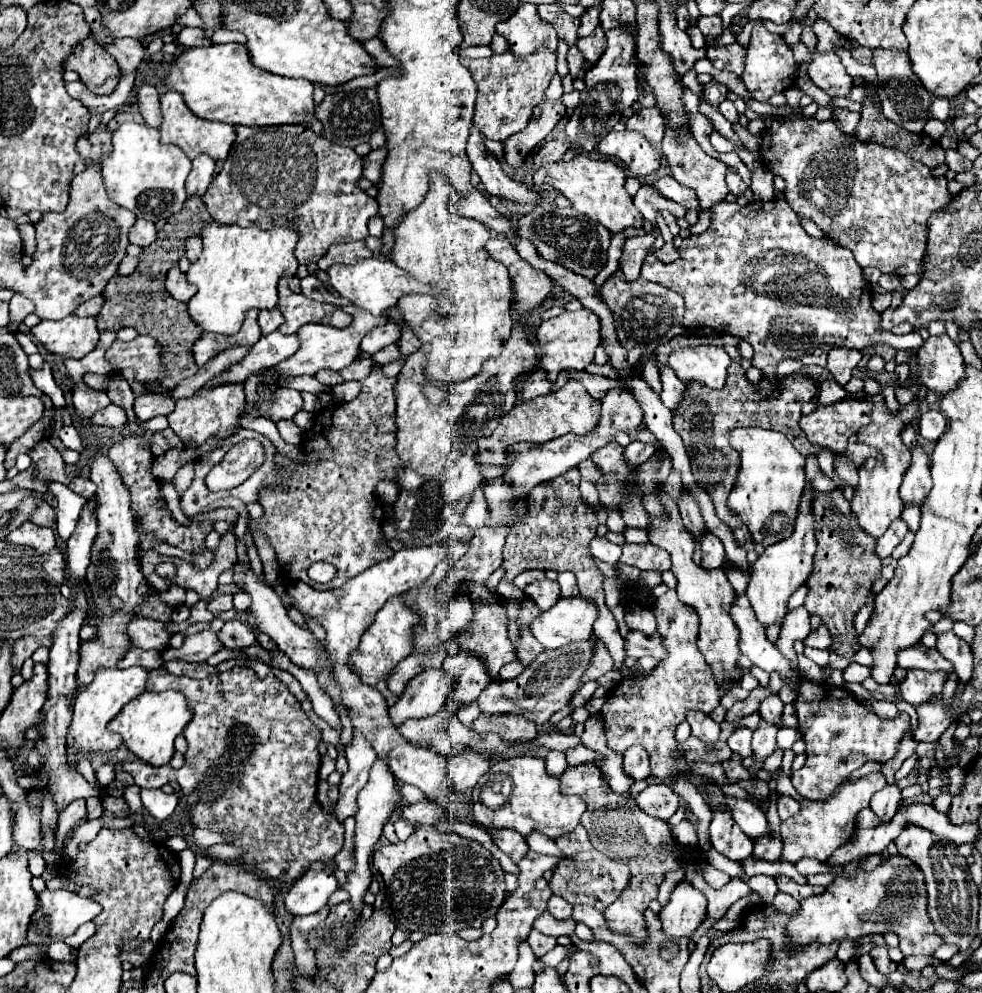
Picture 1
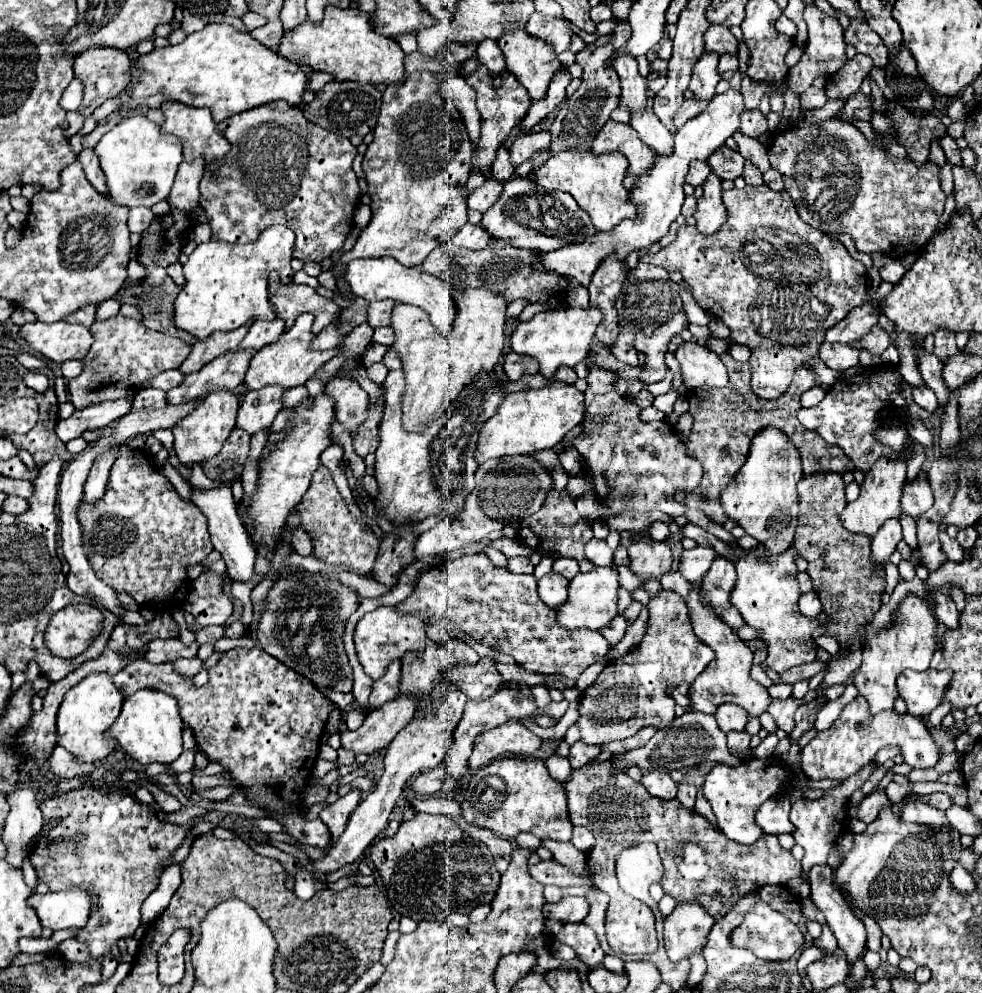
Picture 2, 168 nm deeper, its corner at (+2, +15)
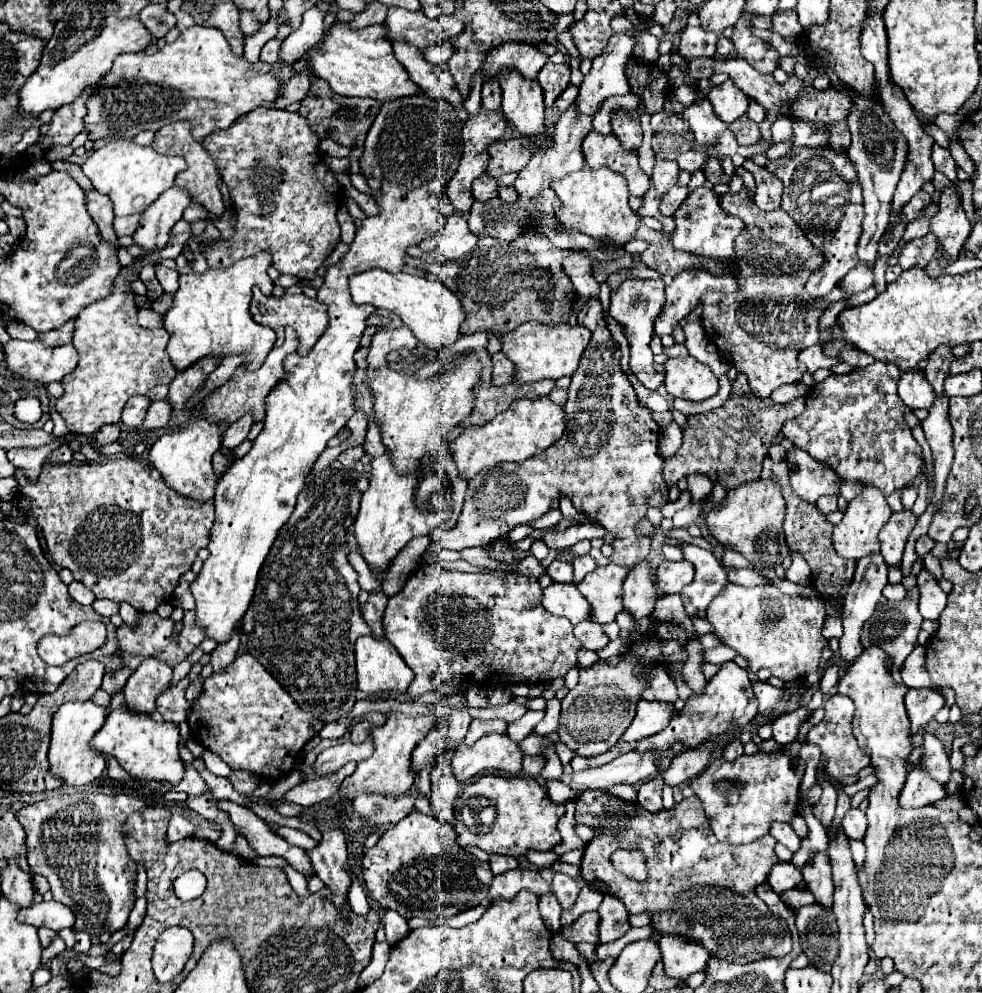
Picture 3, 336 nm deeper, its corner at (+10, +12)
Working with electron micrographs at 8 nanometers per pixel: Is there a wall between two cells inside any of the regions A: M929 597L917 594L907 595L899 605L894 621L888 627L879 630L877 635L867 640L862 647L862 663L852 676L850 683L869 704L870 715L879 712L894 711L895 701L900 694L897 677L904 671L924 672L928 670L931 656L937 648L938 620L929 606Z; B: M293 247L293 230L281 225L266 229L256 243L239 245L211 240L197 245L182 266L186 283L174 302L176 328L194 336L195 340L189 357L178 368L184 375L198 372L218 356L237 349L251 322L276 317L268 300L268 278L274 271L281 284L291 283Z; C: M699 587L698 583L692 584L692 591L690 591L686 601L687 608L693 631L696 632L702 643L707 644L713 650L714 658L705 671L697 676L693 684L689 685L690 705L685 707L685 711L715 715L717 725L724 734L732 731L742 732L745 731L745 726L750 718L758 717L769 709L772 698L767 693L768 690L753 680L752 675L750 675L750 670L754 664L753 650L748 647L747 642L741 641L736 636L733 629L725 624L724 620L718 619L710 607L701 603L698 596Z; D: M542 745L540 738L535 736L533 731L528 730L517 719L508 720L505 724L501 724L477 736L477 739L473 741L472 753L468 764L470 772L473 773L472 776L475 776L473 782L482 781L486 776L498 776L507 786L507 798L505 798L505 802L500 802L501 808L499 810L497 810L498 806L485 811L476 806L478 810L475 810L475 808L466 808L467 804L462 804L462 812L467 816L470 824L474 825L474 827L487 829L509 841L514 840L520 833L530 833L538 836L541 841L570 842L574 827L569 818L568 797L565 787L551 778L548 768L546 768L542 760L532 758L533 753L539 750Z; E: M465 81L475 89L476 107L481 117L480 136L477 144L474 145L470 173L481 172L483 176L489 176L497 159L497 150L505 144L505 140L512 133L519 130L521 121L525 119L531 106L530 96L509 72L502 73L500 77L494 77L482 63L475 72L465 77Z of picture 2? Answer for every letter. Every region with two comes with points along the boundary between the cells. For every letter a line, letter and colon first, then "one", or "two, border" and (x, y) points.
A: one
B: two, border (250, 323), (248, 322), (231, 331), (215, 331), (207, 338), (195, 341)
C: two, border (715, 714), (716, 710), (723, 703), (730, 702), (744, 708), (752, 716)
D: two, border (531, 758), (506, 755), (494, 759), (486, 766), (472, 772)
E: one

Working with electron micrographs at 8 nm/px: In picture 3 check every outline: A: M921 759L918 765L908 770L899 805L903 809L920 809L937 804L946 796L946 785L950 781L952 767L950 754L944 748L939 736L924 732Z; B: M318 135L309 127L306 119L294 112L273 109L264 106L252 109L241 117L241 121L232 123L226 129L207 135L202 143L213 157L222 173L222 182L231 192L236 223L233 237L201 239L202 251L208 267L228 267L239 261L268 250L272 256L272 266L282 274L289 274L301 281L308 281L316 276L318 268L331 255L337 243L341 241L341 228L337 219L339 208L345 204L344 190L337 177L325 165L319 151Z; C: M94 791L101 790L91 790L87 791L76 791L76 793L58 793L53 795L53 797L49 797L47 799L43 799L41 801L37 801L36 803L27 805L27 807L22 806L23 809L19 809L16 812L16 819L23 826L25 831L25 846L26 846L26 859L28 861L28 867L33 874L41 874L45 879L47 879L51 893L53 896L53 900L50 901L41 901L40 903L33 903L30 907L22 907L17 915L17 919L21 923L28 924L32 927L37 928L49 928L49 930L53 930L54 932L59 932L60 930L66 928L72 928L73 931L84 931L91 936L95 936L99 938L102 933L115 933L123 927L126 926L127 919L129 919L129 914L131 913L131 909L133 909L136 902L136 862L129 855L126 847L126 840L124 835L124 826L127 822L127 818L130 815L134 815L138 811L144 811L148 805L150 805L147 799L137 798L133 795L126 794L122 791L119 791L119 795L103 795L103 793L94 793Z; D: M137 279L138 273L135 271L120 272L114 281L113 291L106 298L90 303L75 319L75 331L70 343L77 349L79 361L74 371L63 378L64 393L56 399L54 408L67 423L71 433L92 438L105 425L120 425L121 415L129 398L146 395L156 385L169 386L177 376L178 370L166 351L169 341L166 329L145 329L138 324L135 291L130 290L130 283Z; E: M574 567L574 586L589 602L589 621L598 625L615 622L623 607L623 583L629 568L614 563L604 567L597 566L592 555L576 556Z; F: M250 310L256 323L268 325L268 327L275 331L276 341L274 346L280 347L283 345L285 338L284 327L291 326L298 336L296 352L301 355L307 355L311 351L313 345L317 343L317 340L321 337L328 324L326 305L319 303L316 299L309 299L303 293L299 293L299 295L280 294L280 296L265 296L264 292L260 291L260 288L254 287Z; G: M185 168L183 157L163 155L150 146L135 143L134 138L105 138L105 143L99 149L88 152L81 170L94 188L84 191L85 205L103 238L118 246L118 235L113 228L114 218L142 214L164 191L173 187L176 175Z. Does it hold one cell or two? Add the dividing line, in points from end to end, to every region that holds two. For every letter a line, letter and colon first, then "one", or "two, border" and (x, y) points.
A: two, border (917, 767), (921, 767), (932, 778), (945, 785)
B: one
C: two, border (53, 900), (65, 904), (70, 909), (75, 919), (72, 928)
D: one
E: two, border (598, 566), (590, 570), (580, 580), (574, 582)
F: one
G: two, border (94, 188), (108, 198), (115, 216)

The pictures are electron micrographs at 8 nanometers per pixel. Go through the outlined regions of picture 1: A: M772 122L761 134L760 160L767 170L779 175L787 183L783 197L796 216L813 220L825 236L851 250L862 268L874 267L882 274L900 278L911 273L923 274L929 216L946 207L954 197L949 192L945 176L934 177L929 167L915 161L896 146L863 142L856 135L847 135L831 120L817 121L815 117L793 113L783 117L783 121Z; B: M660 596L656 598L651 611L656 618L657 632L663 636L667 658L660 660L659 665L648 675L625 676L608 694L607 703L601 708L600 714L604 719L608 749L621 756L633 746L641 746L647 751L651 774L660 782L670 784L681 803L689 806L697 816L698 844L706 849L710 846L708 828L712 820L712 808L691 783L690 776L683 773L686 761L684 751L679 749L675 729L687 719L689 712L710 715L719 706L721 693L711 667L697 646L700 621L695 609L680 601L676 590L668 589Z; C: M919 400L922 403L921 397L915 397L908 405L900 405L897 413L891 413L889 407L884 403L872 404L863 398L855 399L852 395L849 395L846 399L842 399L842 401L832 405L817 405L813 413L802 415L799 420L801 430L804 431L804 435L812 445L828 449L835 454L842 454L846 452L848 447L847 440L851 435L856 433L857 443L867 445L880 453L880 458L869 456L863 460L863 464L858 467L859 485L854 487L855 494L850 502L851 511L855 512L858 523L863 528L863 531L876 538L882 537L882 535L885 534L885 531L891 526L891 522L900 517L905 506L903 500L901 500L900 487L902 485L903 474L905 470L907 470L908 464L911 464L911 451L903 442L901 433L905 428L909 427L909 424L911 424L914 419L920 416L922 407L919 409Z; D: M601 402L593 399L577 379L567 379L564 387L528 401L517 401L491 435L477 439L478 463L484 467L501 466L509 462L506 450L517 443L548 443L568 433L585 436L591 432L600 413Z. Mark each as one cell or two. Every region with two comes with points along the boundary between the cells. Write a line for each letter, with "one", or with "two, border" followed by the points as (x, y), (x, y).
A: one
B: one
C: two, border (872, 404), (869, 421), (856, 432)
D: one

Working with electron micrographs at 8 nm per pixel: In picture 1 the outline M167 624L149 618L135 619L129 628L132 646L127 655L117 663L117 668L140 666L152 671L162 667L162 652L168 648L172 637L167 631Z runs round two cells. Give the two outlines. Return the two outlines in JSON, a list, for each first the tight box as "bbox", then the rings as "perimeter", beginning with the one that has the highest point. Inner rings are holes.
[{"bbox":[129,618,172,652],"perimeter":[[[149,618],[135,619],[129,628],[132,646],[163,652],[168,648],[172,637],[167,631],[167,624]]]},{"bbox":[117,646,164,671],"perimeter":[[[131,646],[127,655],[117,663],[117,668],[126,668],[133,666],[146,667],[148,671],[159,669],[164,665],[162,652],[151,648],[141,648]]]}]

